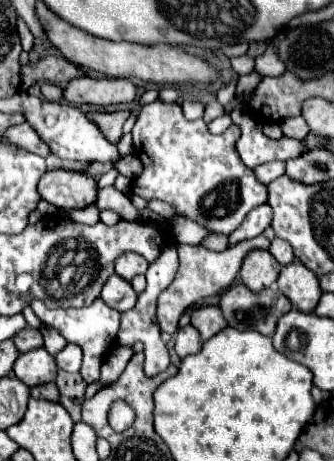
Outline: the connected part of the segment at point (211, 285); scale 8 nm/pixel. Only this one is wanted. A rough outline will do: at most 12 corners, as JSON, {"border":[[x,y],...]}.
{"border":[[264,235],[220,253],[178,245],[176,279],[158,297],[158,325],[178,331],[190,305],[232,285]]}

